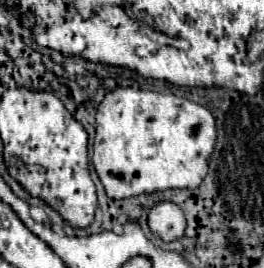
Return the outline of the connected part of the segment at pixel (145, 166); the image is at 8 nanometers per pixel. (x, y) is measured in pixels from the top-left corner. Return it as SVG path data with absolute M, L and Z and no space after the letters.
M115 88L111 90L109 94L105 94L103 102L99 104L97 108L97 116L95 116L95 128L97 128L97 136L95 136L95 144L93 144L93 166L97 170L97 176L101 178L103 186L105 186L105 192L109 198L129 198L129 196L137 196L137 194L143 194L143 192L159 192L159 190L167 190L167 188L197 188L203 180L203 176L207 174L207 160L213 152L213 146L215 146L215 138L217 138L217 132L215 132L215 120L211 116L211 112L187 98L179 98L179 96L173 96L173 94L157 94L157 92L143 92L139 88Z

